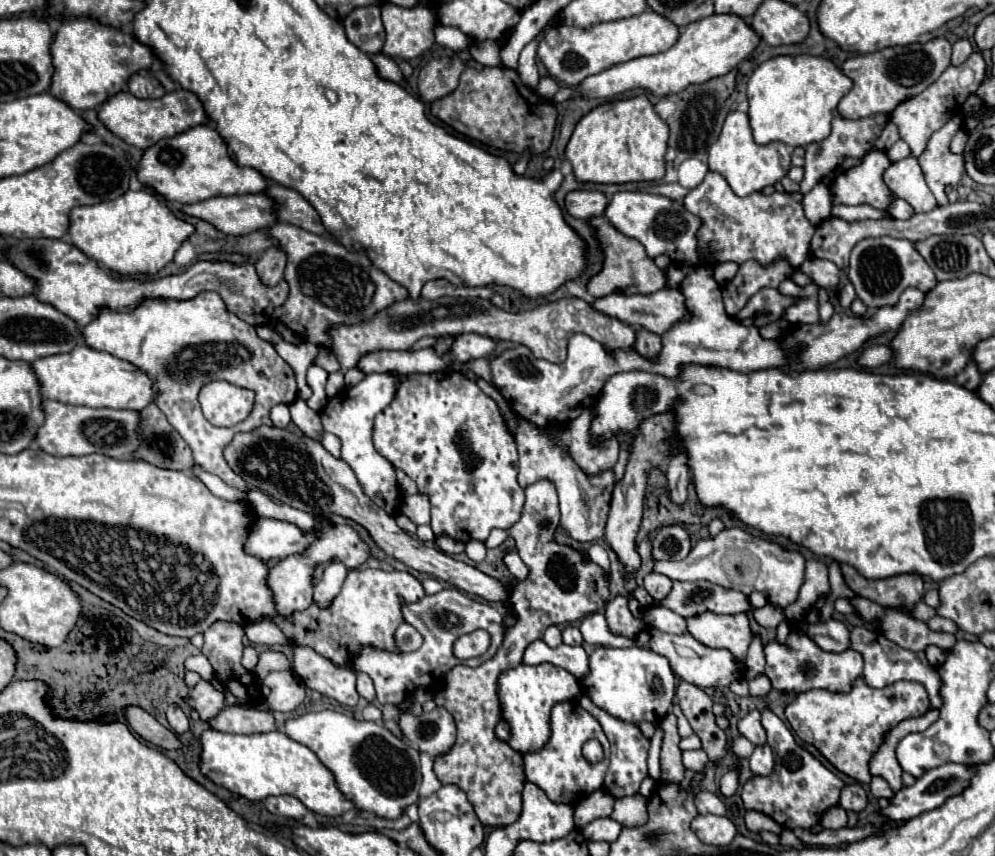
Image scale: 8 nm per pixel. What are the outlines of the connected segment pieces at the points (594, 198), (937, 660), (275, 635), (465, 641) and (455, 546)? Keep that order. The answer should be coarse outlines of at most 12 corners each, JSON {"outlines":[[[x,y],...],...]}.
{"outlines":[[[596,190],[566,196],[574,218],[602,216],[608,198]],[[928,646],[926,658],[932,666],[946,660],[946,652],[938,646]],[[270,620],[246,626],[252,644],[286,646],[288,638]],[[479,629],[454,642],[454,656],[468,660],[482,656],[490,635]],[[438,538],[440,550],[450,556],[464,552],[464,544],[448,538]]]}

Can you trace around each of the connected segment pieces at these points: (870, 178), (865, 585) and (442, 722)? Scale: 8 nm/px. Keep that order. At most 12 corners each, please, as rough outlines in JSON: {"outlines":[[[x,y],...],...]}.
{"outlines":[[[868,152],[860,166],[830,184],[834,204],[888,210],[886,152]],[[840,564],[846,584],[884,608],[912,608],[924,594],[916,574],[866,580]],[[446,708],[402,714],[402,734],[432,760],[456,742]]]}

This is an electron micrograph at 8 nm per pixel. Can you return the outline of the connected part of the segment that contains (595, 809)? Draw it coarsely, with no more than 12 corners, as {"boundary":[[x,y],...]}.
{"boundary":[[596,790],[574,808],[574,824],[584,828],[614,810],[614,798]]}

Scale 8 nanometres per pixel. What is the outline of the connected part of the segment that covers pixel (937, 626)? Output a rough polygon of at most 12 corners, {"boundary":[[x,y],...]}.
{"boundary":[[942,616],[928,620],[936,632],[956,632],[958,626]]}

